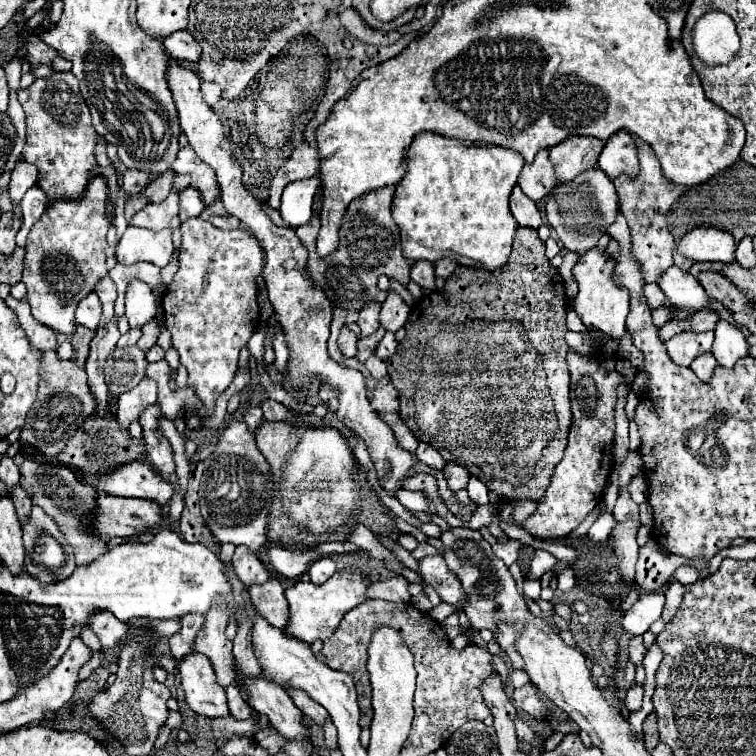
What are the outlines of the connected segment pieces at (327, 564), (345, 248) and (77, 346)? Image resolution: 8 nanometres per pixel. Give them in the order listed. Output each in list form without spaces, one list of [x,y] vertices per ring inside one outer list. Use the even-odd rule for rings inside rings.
[[[323,557],[323,559],[315,561],[315,563],[309,567],[309,577],[311,577],[313,583],[321,585],[321,583],[325,583],[335,571],[337,571],[337,567],[335,567],[333,559],[331,559],[331,557]]]
[[[383,187],[383,189],[371,191],[367,195],[361,195],[355,201],[351,201],[351,205],[343,217],[341,231],[339,231],[339,239],[341,239],[339,249],[325,259],[321,259],[315,251],[315,239],[319,233],[317,207],[319,207],[319,199],[321,199],[321,191],[315,197],[311,221],[303,227],[297,227],[297,235],[299,235],[301,243],[309,249],[309,261],[307,261],[309,277],[321,287],[321,291],[327,295],[327,299],[331,301],[333,307],[341,307],[345,311],[359,311],[359,309],[363,309],[363,305],[369,305],[371,299],[383,301],[385,293],[379,291],[379,287],[377,287],[377,279],[381,275],[399,277],[397,271],[405,271],[405,277],[409,283],[411,265],[401,255],[399,229],[391,217],[393,191],[395,191],[395,187]]]
[[[77,325],[77,333],[71,337],[71,343],[73,343],[73,349],[75,349],[75,353],[73,353],[73,363],[79,365],[81,369],[83,369],[83,365],[85,365],[85,359],[87,359],[87,353],[89,353],[89,343],[91,343],[93,335],[95,335],[95,333],[93,333],[93,331],[87,331],[87,327]]]

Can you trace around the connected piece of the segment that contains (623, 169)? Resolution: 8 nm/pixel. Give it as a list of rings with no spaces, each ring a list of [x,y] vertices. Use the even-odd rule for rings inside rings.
[[[617,131],[601,151],[599,167],[611,177],[619,177],[621,173],[637,173],[637,149],[635,141],[627,131]]]

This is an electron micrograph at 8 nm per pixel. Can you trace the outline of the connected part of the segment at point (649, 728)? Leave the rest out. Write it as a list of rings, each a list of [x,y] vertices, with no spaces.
[[[655,713],[647,715],[647,719],[643,721],[643,741],[645,741],[645,747],[649,751],[653,751],[655,745],[659,743],[659,727],[657,727],[657,715]]]

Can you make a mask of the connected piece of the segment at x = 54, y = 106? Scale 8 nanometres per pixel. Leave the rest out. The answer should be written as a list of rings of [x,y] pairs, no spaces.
[[[51,73],[49,77],[35,79],[31,87],[19,91],[19,103],[23,105],[27,117],[27,137],[23,147],[23,159],[39,167],[37,185],[45,191],[47,203],[57,199],[81,199],[87,187],[89,171],[95,167],[95,143],[97,133],[91,125],[91,113],[83,95],[79,91],[79,83],[71,73]]]

